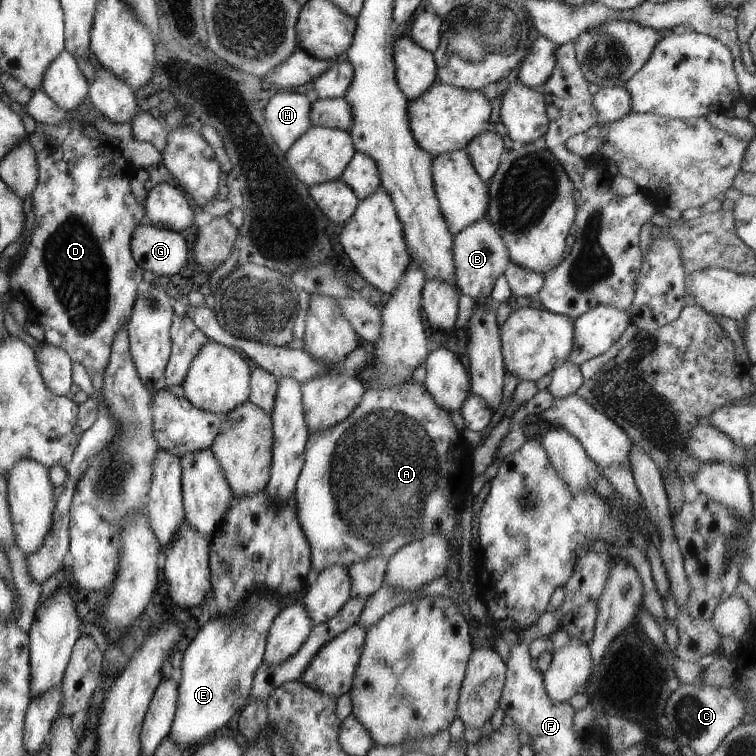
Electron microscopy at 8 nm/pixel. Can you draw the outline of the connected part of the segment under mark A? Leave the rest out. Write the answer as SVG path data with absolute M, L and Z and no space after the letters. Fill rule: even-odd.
M412 380L405 381L402 385L395 385L388 389L365 389L359 404L357 404L347 418L340 420L337 424L326 428L324 431L308 433L303 451L304 461L291 498L295 502L299 526L310 548L310 568L315 569L315 572L321 572L329 565L337 565L347 569L355 562L364 561L369 557L388 559L402 546L429 533L443 535L442 537L448 542L449 550L460 548L461 527L459 526L460 518L457 516L459 514L457 512L457 502L451 500L449 496L443 496L445 478L441 478L441 474L439 474L439 464L446 462L449 465L451 462L449 446L455 440L457 440L457 430L449 418L449 413L437 406L436 402L433 402L433 399L427 394L422 384L415 383Z

